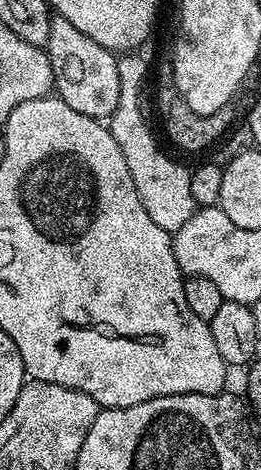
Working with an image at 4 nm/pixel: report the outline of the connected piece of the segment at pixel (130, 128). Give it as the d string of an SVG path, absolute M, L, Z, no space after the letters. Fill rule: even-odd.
M123 52L117 57L117 76L121 76L121 100L117 100L117 108L111 113L109 129L113 140L121 148L121 156L125 156L125 164L129 164L129 176L133 176L133 184L137 188L137 196L141 196L141 204L145 204L145 212L149 217L168 232L174 232L195 215L197 209L193 200L193 192L189 188L191 170L181 163L174 162L159 147L153 131L147 127L143 119L143 110L139 101L143 94L143 77L147 74L147 62L139 52Z

